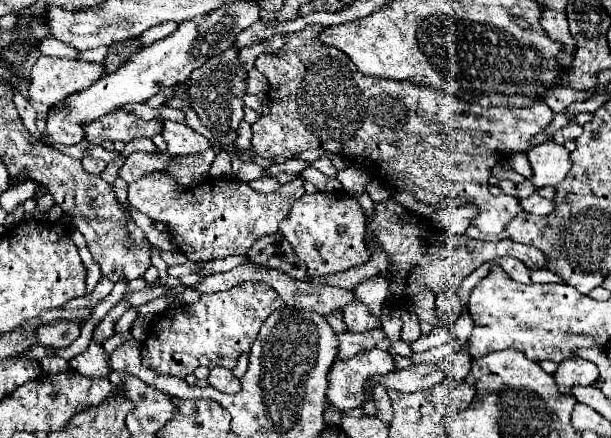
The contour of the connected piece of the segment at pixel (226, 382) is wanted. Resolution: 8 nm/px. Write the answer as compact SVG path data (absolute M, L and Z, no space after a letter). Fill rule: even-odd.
M212 368L208 384L224 394L236 394L240 390L240 380L226 368Z

